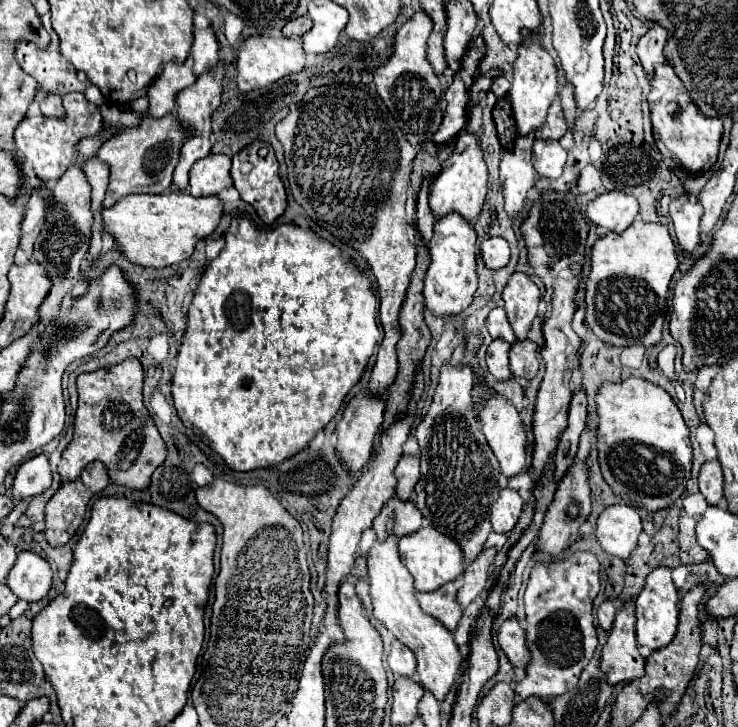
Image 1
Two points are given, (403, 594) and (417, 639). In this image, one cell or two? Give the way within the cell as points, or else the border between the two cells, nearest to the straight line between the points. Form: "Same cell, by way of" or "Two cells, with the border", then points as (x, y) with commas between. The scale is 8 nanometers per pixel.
Same cell, by way of (408, 620), (415, 631)

